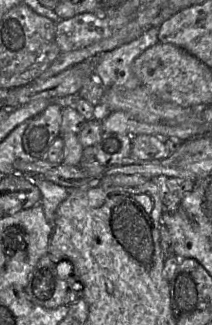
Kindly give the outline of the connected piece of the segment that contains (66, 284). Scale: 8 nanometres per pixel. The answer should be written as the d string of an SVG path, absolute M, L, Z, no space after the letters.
M45 254L28 277L25 292L36 305L55 309L82 298L83 284L72 274L61 278L50 254Z

